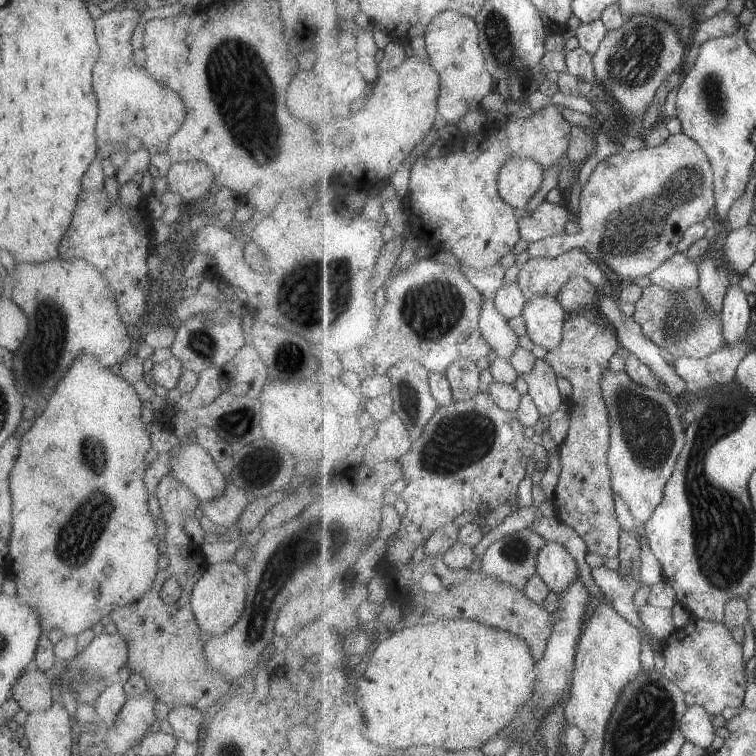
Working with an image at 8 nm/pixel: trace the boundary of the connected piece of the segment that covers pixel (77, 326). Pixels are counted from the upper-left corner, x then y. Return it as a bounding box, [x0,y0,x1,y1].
[10,257,130,398]

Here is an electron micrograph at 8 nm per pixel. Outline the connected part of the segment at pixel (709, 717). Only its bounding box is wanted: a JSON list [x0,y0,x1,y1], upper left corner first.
[681,705,716,751]

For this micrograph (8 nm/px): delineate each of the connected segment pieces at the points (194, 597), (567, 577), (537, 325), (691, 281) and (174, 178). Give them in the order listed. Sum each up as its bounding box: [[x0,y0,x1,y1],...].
[[191,561,248,636],[538,542,580,596],[523,295,570,351],[649,253,701,294],[166,161,216,203]]

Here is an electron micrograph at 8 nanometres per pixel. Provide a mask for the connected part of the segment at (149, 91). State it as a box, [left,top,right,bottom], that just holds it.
[94,6,185,155]

